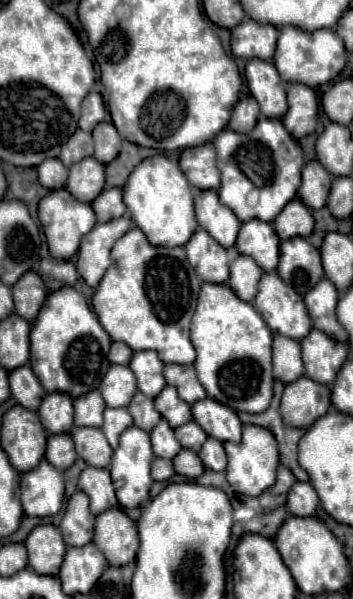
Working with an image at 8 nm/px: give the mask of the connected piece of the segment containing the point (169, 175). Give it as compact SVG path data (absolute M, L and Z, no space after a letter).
M154 155L140 161L126 181L124 203L128 207L132 221L138 225L138 229L144 231L150 245L160 247L184 245L198 227L194 217L192 191L184 173L178 167L176 157L170 159L166 155Z

